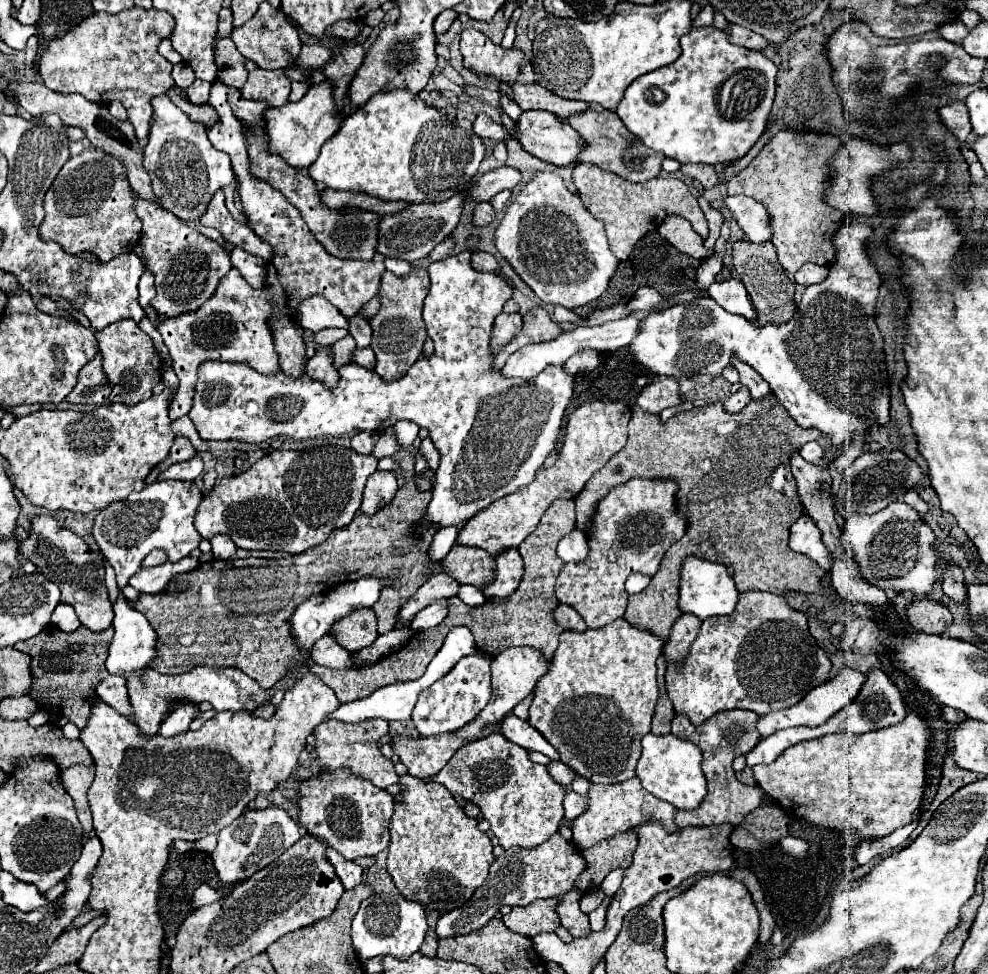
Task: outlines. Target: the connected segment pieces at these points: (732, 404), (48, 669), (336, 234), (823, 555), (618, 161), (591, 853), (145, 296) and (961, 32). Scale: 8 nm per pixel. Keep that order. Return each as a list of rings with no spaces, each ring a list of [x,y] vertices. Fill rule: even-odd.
[[[741,386],[741,390],[735,392],[733,396],[729,396],[729,400],[725,400],[723,406],[727,412],[741,412],[749,402],[751,402],[749,390],[745,390],[745,386]]]
[[[49,624],[41,634],[37,634],[37,638],[17,642],[13,648],[31,656],[33,684],[27,694],[47,712],[55,716],[67,716],[69,722],[73,722],[79,730],[83,730],[87,716],[93,710],[91,698],[95,696],[95,686],[99,684],[99,680],[109,676],[109,672],[105,670],[105,658],[111,638],[113,628],[107,628],[103,632],[91,632],[89,628],[81,626],[73,634],[65,634],[63,630],[57,630],[57,626]],[[73,642],[81,642],[83,650],[81,652],[67,650],[67,646]]]
[[[237,88],[229,90],[229,106],[233,114],[243,122],[243,126],[251,132],[247,136],[247,154],[251,162],[251,176],[259,178],[267,184],[271,184],[275,190],[279,190],[303,216],[307,222],[309,230],[313,236],[319,240],[319,244],[337,258],[347,258],[347,260],[371,260],[375,256],[375,246],[377,246],[377,224],[381,220],[381,214],[369,212],[369,210],[359,210],[359,208],[341,208],[341,210],[331,210],[321,202],[321,186],[309,178],[307,170],[293,168],[287,162],[283,162],[281,156],[269,152],[269,138],[265,132],[265,116],[263,112],[269,108],[265,102],[253,102],[253,100],[243,100],[241,92]]]
[[[803,514],[790,528],[789,547],[797,553],[802,553],[815,562],[823,570],[831,570],[829,562],[829,550],[825,550],[825,544],[821,542],[821,532],[817,530],[813,518]]]
[[[591,106],[585,112],[579,112],[579,114],[573,114],[567,118],[559,116],[559,120],[569,124],[573,130],[577,130],[577,134],[585,140],[585,150],[577,156],[577,160],[575,160],[577,164],[591,162],[591,164],[595,164],[603,170],[609,170],[613,174],[619,174],[631,182],[645,182],[659,174],[661,162],[665,156],[661,152],[649,150],[635,134],[631,134],[627,130],[627,126],[621,122],[621,118],[615,112]]]
[[[635,830],[617,834],[617,838],[609,838],[599,842],[593,848],[583,850],[581,854],[587,860],[587,870],[577,878],[579,890],[591,890],[603,882],[603,878],[615,868],[627,868],[631,864],[633,852],[637,848]]]
[[[145,270],[145,274],[141,276],[141,282],[139,282],[139,304],[145,308],[153,300],[153,296],[155,296],[153,276],[149,274],[149,270]]]
[[[955,20],[955,22],[947,22],[947,24],[941,26],[937,32],[939,32],[939,36],[943,36],[945,40],[951,40],[951,42],[961,44],[963,38],[969,34],[969,28],[967,28],[961,20]]]

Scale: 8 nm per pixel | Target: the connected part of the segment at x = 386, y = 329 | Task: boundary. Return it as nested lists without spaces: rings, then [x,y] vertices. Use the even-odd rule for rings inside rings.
[[[423,268],[411,270],[407,276],[395,276],[389,270],[385,270],[385,274],[381,274],[381,286],[377,292],[377,296],[381,300],[381,308],[373,318],[369,318],[369,324],[373,328],[371,348],[377,356],[375,372],[383,380],[397,380],[397,378],[405,376],[405,372],[421,356],[423,344],[427,340],[427,328],[421,318],[423,300],[427,296],[427,292],[429,292],[429,274]],[[391,350],[401,350],[401,352],[391,352]]]

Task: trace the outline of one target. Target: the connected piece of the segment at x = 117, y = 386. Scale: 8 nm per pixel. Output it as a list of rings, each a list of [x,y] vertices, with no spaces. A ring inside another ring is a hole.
[[[119,320],[111,326],[107,326],[101,332],[95,332],[95,338],[99,342],[99,352],[103,356],[103,368],[105,374],[113,386],[111,402],[121,402],[125,406],[139,404],[153,396],[151,388],[161,380],[161,360],[153,346],[153,340],[133,322],[133,320]]]

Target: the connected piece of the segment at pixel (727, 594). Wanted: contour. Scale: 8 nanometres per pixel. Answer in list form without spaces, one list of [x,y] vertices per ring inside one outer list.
[[[687,556],[681,570],[681,586],[679,586],[679,610],[685,614],[695,614],[697,618],[705,620],[709,616],[731,614],[735,610],[739,592],[735,582],[729,574],[725,574],[725,566],[717,562],[709,562],[705,558]]]

